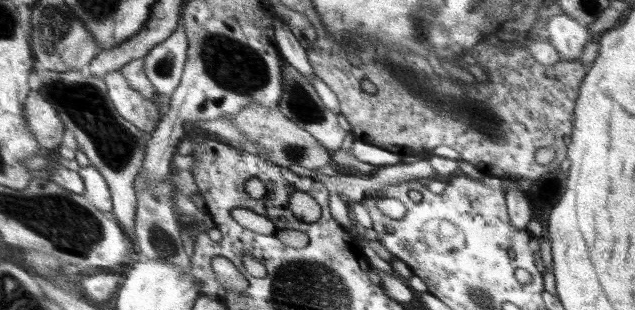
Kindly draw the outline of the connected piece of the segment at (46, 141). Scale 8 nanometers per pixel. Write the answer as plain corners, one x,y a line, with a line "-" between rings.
32,91
25,101
25,118
28,129
35,133
41,147
53,150
61,145
65,126
54,105
38,91

